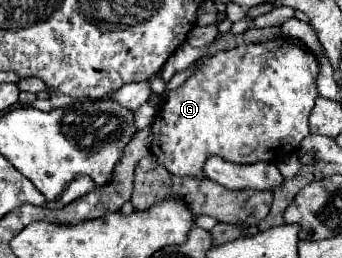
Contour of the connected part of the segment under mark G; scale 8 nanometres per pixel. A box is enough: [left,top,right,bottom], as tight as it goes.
[150,37,318,177]

